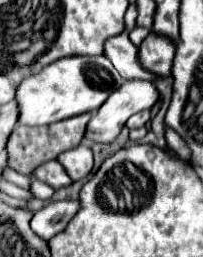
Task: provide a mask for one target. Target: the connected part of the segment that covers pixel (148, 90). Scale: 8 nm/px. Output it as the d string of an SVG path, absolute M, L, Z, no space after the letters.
M141 79L125 81L95 111L93 119L87 125L85 137L89 141L111 143L125 127L127 119L143 109L151 109L157 97L159 97L159 91L151 81L141 81Z

